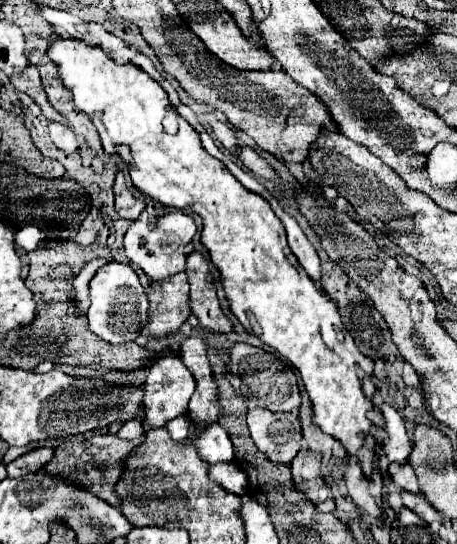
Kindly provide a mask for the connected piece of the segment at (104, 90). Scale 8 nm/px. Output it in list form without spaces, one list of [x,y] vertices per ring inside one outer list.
[[[72,37],[52,39],[48,45],[48,57],[56,63],[58,79],[64,83],[64,89],[72,93],[76,111],[82,111],[90,117],[102,139],[104,151],[112,157],[118,157],[126,165],[134,187],[166,207],[192,211],[202,217],[202,245],[220,271],[220,283],[230,303],[230,311],[250,335],[258,335],[262,343],[276,349],[302,373],[306,393],[312,401],[314,425],[336,437],[344,445],[346,453],[364,465],[364,473],[370,477],[370,473],[376,469],[376,461],[372,459],[372,451],[364,449],[364,437],[372,425],[366,413],[374,407],[370,399],[376,391],[374,383],[370,381],[372,359],[358,351],[352,337],[338,337],[342,323],[336,303],[322,291],[322,287],[316,289],[316,283],[300,267],[298,259],[292,255],[286,243],[284,225],[268,207],[268,203],[260,195],[244,189],[218,159],[212,159],[212,155],[204,151],[200,135],[196,135],[194,127],[186,119],[178,119],[178,131],[174,135],[164,131],[162,119],[166,107],[170,105],[168,97],[164,95],[164,89],[154,79],[150,79],[150,75],[140,71],[140,67],[132,67],[132,63],[120,65],[102,47]]]

